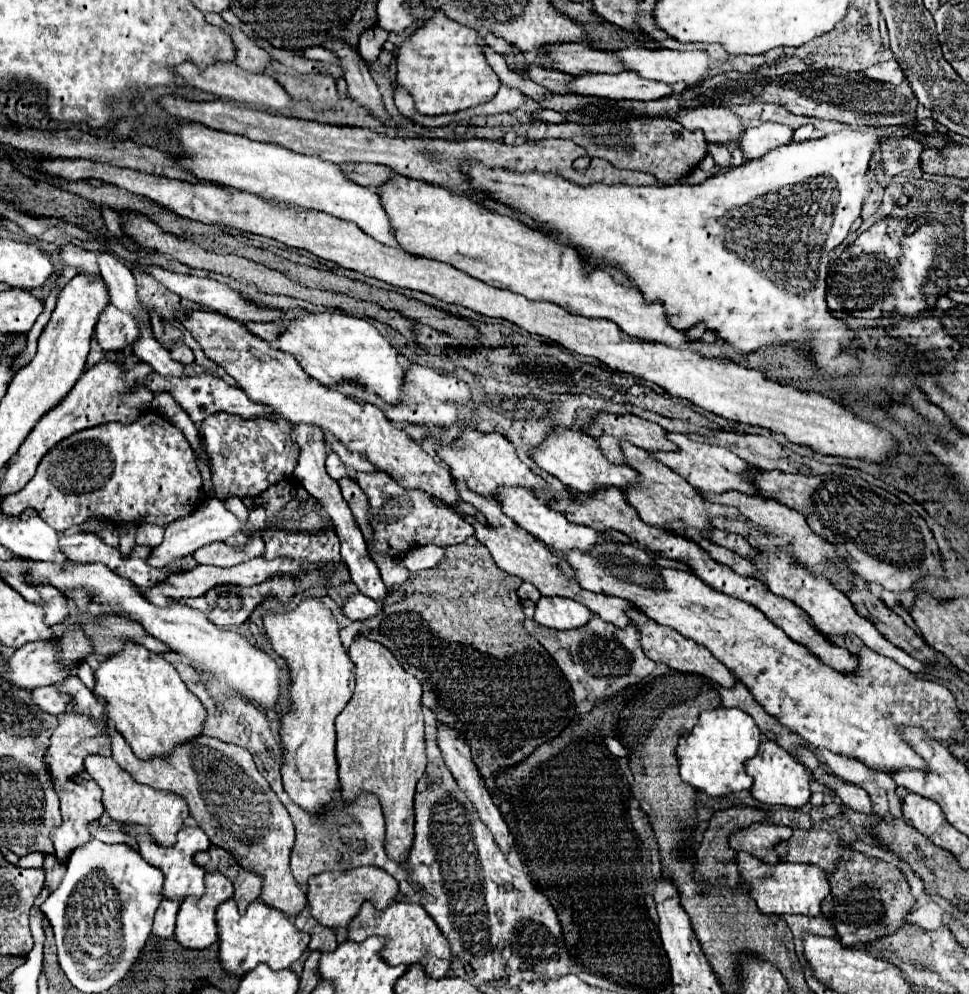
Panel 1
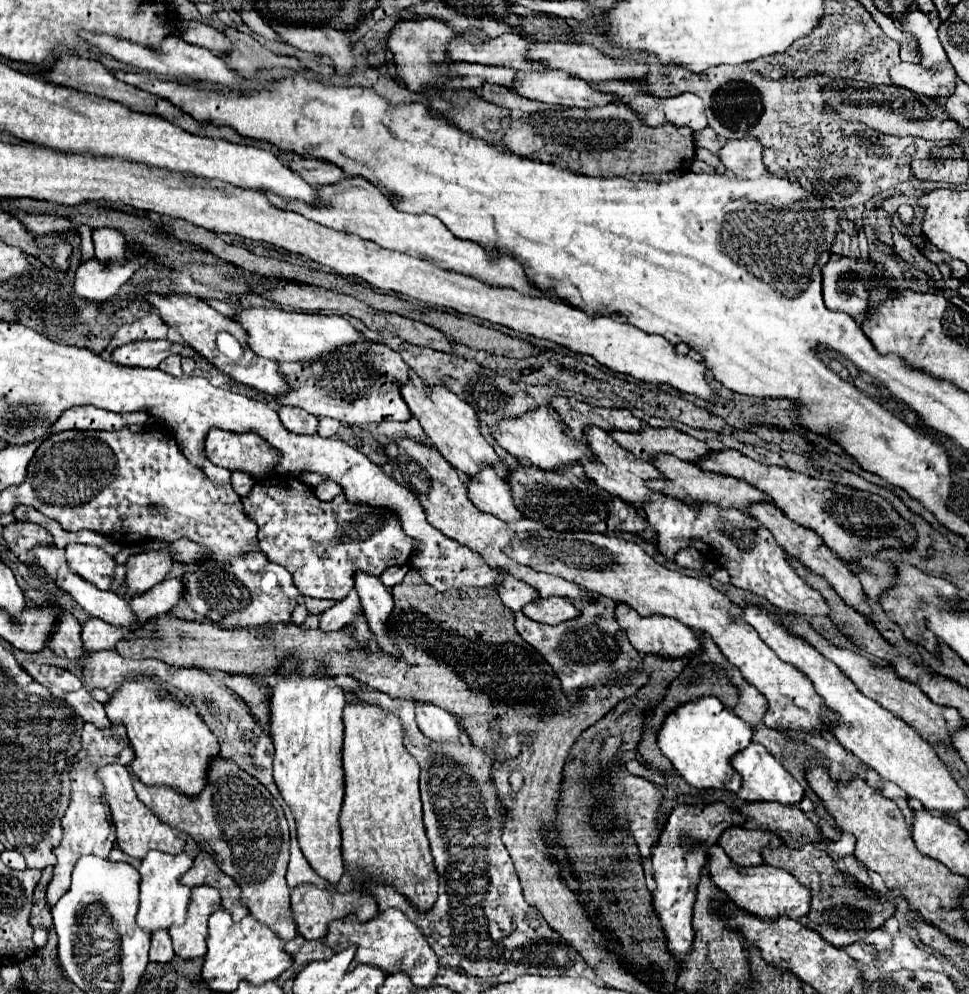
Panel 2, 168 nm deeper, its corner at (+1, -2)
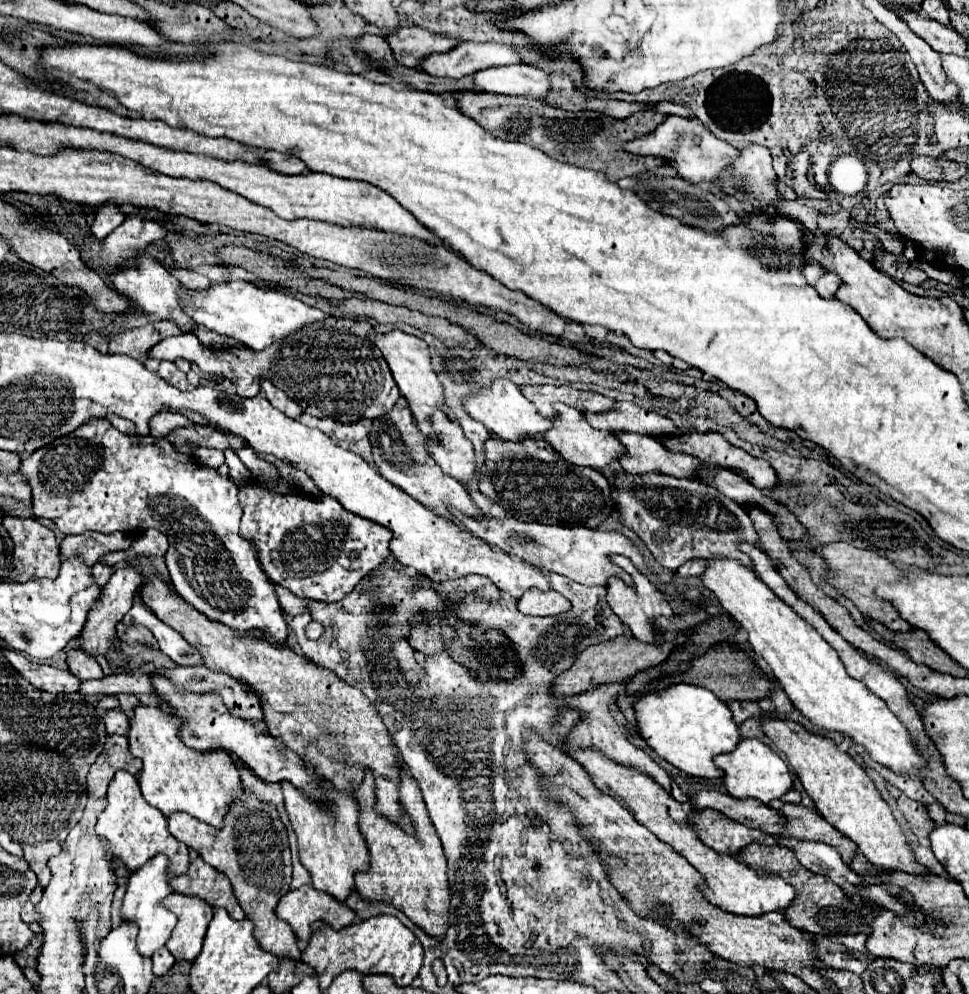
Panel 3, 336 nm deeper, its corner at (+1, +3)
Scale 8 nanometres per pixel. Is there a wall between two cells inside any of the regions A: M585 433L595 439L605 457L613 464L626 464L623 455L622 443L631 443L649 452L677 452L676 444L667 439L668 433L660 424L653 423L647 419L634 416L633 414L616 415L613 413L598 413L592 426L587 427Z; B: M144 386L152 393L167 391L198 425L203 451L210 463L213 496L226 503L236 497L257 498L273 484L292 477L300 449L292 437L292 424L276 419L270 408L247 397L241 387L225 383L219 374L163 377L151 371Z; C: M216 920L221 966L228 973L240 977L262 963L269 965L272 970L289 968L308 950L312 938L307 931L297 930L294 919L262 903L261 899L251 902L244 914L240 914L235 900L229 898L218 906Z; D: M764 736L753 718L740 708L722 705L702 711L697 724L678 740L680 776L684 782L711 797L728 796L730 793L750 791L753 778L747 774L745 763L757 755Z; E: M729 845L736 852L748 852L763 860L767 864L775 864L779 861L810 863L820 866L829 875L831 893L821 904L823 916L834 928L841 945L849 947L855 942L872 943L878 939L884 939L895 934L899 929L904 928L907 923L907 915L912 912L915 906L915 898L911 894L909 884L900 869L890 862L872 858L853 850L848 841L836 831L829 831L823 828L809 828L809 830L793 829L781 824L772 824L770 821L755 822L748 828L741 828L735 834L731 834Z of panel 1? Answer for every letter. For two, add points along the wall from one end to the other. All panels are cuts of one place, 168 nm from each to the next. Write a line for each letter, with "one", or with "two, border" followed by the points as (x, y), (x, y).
A: one
B: two, border (275, 419), (265, 415), (243, 418), (240, 415), (222, 410), (210, 413), (199, 425)
C: one
D: one
E: two, border (792, 830), (785, 840), (781, 840), (774, 847), (780, 860)

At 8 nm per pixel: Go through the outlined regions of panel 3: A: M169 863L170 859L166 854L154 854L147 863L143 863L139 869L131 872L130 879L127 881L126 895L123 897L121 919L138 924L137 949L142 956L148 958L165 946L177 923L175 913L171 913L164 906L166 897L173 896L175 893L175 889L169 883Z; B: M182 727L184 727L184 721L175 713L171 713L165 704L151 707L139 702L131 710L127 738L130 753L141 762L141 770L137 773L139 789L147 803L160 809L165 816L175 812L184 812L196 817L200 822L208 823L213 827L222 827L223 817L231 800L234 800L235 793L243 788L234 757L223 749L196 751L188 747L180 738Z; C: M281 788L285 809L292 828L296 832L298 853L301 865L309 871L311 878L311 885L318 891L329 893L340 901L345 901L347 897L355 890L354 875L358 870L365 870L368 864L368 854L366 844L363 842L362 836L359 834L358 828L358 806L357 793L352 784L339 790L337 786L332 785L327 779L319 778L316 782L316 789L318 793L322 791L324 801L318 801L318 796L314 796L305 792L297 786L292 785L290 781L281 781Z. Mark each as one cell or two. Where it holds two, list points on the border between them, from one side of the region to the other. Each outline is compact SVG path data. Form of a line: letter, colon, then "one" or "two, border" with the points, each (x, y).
A: one
B: one
C: one

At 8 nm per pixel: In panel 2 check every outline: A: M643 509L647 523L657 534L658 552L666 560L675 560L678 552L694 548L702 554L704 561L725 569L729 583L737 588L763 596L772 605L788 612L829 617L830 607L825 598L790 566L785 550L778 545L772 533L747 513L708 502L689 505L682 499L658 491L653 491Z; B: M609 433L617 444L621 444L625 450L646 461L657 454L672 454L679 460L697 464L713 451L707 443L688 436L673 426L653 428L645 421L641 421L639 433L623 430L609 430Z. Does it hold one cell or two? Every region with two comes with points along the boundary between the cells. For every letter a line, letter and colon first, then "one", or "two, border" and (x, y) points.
A: one
B: one

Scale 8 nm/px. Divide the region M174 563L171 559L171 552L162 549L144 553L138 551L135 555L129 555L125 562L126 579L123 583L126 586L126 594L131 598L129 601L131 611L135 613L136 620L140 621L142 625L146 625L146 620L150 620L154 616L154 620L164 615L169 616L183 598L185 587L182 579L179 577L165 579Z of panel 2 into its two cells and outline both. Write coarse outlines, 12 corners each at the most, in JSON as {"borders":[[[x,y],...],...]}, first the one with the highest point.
{"borders":[[[169,550],[138,551],[125,562],[132,598],[163,582]],[[164,579],[129,601],[137,621],[169,616],[185,594],[182,579]]]}

